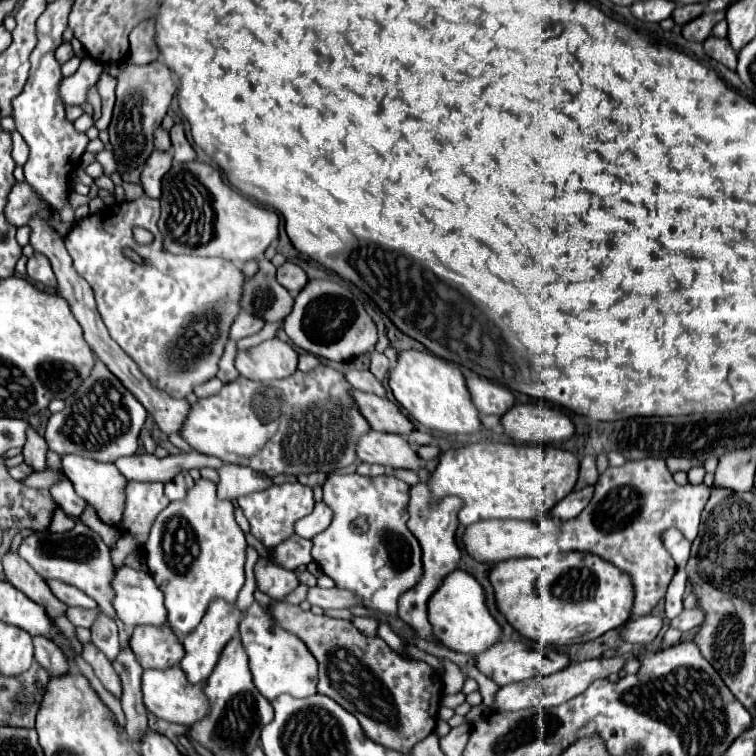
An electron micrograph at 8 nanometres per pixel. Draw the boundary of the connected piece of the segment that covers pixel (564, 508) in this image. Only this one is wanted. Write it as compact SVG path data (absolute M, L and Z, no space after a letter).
M587 486L587 488L583 488L583 490L571 492L569 496L565 496L565 498L549 512L549 516L555 518L555 520L561 520L561 522L571 520L573 516L577 516L577 514L589 504L591 496L593 496L593 486Z

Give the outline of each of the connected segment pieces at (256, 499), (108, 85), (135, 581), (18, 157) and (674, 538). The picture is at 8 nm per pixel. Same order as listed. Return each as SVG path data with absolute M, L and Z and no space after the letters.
M297 482L297 484L281 484L281 486L273 484L271 488L263 490L263 492L255 492L255 494L239 498L237 504L241 506L245 518L251 524L251 534L257 540L261 540L267 548L273 548L279 542L283 542L283 540L287 540L295 534L293 524L299 518L313 512L315 500L313 500L313 490L309 486L303 486L303 484Z
M103 72L99 78L99 84L97 84L97 92L101 96L101 118L95 122L95 126L99 130L107 130L107 126L111 122L113 104L115 104L115 78L111 74Z
M123 566L115 574L113 588L117 592L113 606L117 610L119 620L125 626L135 628L135 626L165 626L167 624L167 612L165 612L165 606L163 606L163 594L155 586L155 580L151 578L149 572L139 572L139 570Z
M13 132L13 160L17 166L23 166L27 162L27 144L19 132Z
M671 528L671 530L667 530L667 532L663 534L663 544L665 544L665 548L669 550L669 554L673 556L673 560L677 562L677 568L679 568L679 570L685 568L685 564L687 564L687 560L689 560L691 542L689 542L679 530Z

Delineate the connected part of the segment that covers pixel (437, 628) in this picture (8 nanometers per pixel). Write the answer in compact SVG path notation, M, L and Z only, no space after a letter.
M465 570L451 572L451 576L447 576L443 584L439 584L439 592L435 592L435 596L431 596L431 604L427 604L427 612L427 618L433 626L433 634L449 650L475 656L501 638L501 626L493 620L485 606L483 588Z

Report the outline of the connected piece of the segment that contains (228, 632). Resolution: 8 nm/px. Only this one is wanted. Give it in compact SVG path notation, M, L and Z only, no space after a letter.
M215 600L215 604L211 604L211 608L207 608L207 616L203 616L203 624L199 624L199 628L195 628L195 632L191 632L191 636L183 638L185 656L179 666L185 670L187 680L191 684L197 684L197 682L203 682L205 678L209 678L209 674L213 672L213 668L221 656L221 650L239 632L241 618L243 618L243 612L235 604L227 604L227 600Z

